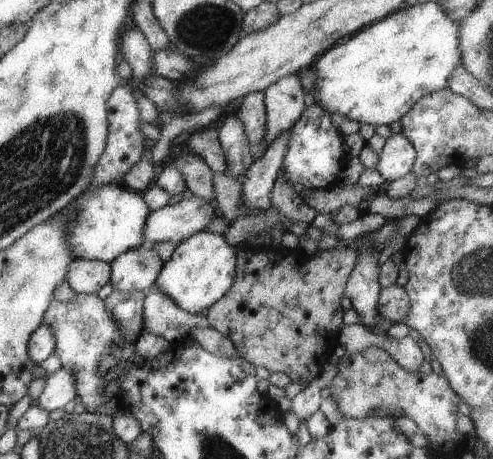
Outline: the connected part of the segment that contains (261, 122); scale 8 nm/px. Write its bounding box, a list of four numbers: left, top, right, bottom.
[232,91,267,159]

